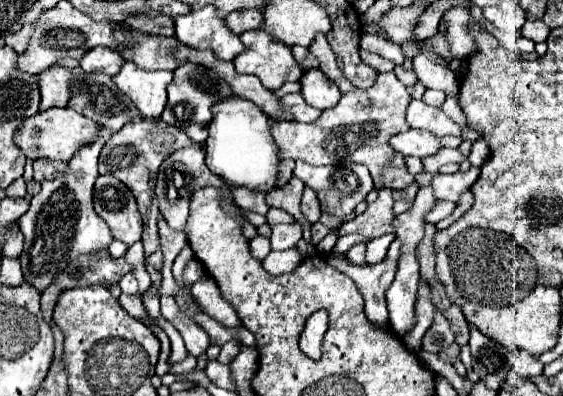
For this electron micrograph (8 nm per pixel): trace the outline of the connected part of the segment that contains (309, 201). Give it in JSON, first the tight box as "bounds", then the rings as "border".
{"bounds":[302,188,320,224],"border":[[[304,188],[304,194],[302,194],[302,214],[306,216],[306,220],[310,224],[318,222],[320,220],[320,204],[316,200],[316,192],[312,192],[312,188]]]}

